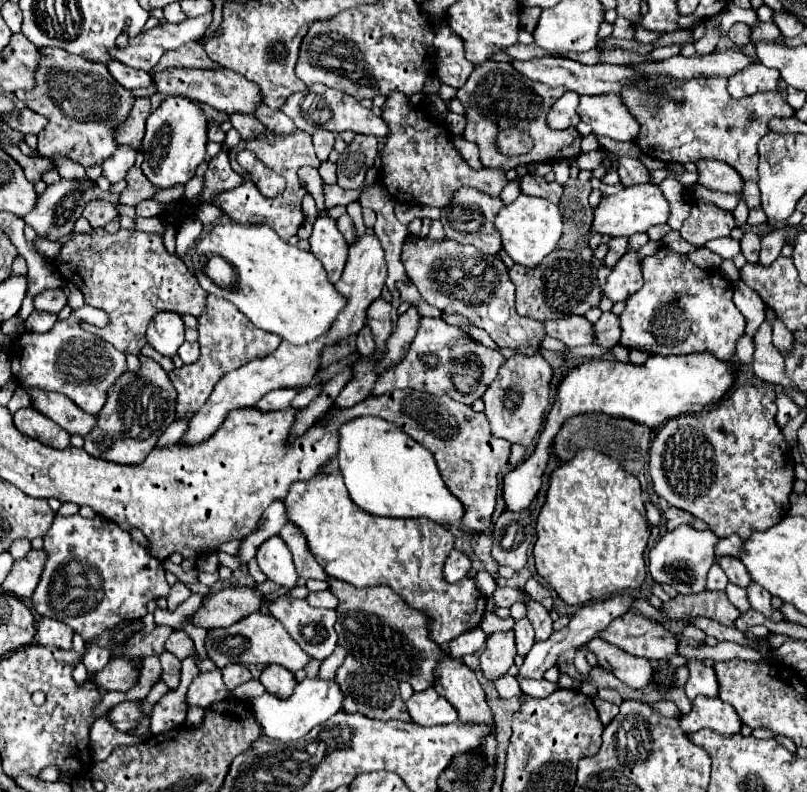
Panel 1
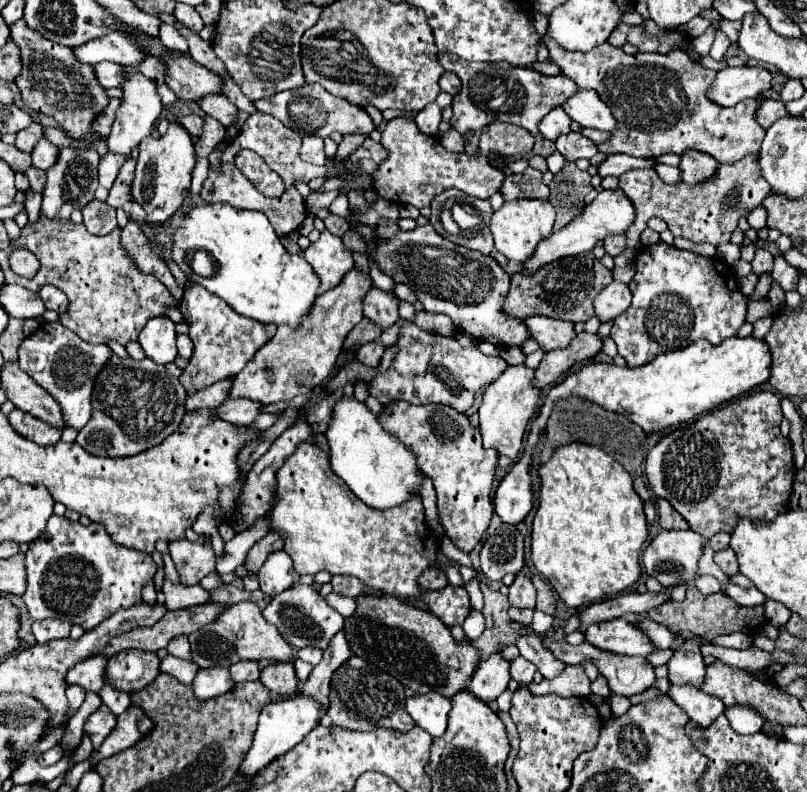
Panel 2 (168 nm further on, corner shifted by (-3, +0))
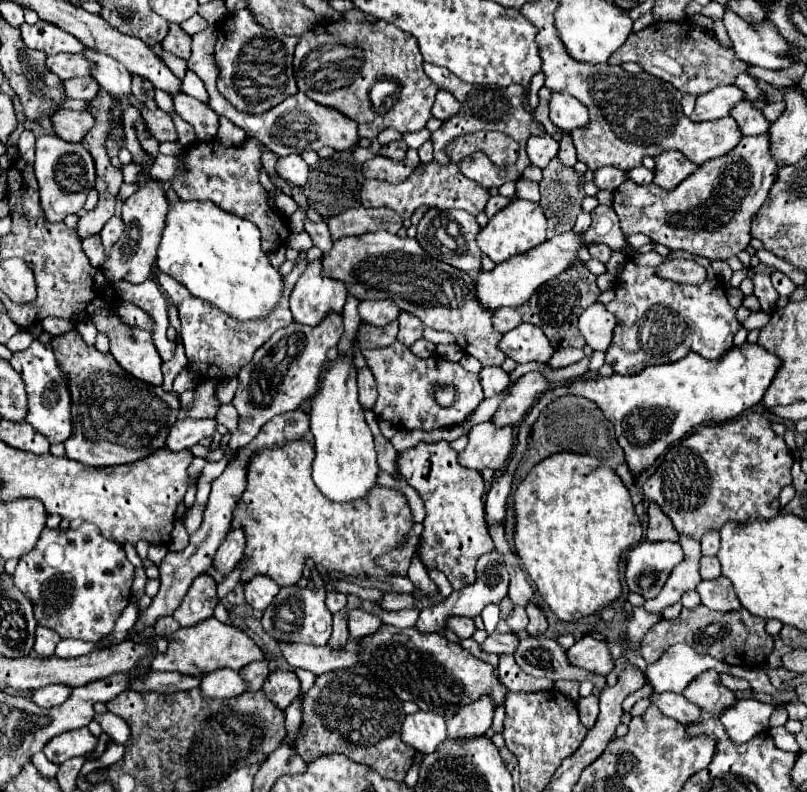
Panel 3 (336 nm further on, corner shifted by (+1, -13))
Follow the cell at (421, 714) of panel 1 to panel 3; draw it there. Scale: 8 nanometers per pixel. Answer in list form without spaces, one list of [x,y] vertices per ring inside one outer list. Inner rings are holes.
[[[418,710],[406,716],[400,738],[420,754],[432,754],[446,738],[446,722],[442,716]]]

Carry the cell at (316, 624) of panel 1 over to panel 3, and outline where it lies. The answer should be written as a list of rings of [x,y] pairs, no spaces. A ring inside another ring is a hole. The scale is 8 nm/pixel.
[[[298,584],[284,586],[266,608],[262,616],[264,630],[278,642],[310,642],[316,646],[324,646],[332,634],[332,614],[324,604],[326,592],[322,586],[316,588],[300,588]]]

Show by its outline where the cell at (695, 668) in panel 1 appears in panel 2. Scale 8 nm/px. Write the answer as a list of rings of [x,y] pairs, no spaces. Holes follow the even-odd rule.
[[[692,637],[684,643],[684,647],[674,651],[674,657],[668,663],[668,679],[672,681],[672,685],[702,687],[706,677],[706,665],[698,645],[700,639]]]

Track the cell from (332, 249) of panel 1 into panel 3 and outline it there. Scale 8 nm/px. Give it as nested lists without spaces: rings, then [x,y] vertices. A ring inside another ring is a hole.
[[[312,262],[298,278],[290,294],[292,318],[306,326],[318,326],[328,314],[342,314],[346,304],[346,286],[322,278],[322,266]]]

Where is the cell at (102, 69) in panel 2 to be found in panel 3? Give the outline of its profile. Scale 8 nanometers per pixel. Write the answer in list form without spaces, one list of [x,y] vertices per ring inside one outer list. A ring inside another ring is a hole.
[[[70,78],[62,82],[66,98],[78,98],[78,100],[90,100],[94,94],[98,94],[100,86],[94,82],[94,78]]]

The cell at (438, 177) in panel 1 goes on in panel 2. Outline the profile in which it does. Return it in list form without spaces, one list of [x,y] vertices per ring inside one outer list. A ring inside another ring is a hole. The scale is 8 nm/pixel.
[[[392,119],[382,131],[382,147],[386,147],[386,161],[374,171],[372,185],[376,193],[394,203],[410,203],[418,209],[430,207],[432,199],[442,191],[456,187],[470,197],[490,199],[502,189],[504,171],[490,161],[470,161],[466,153],[450,153],[444,145],[418,129],[414,119]]]

